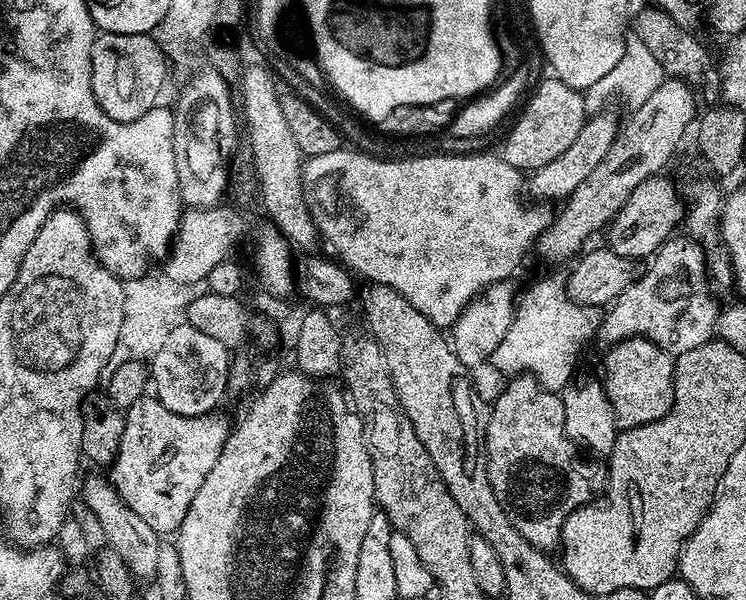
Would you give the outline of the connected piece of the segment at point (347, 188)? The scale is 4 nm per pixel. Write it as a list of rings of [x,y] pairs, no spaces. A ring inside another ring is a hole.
[[[341,150],[338,152],[331,152],[330,154],[309,156],[303,161],[302,164],[302,172],[305,177],[311,178],[311,176],[316,176],[316,181],[314,181],[313,184],[311,181],[310,184],[310,196],[314,201],[314,217],[316,229],[319,232],[319,239],[323,241],[324,244],[325,242],[328,243],[329,246],[337,252],[335,255],[338,257],[339,263],[351,269],[351,271],[355,273],[357,277],[365,276],[363,278],[365,281],[371,282],[373,284],[385,284],[394,290],[398,290],[402,294],[402,298],[406,298],[410,302],[410,306],[414,306],[417,308],[417,310],[419,310],[419,312],[426,314],[428,316],[428,321],[437,326],[453,325],[456,319],[458,319],[458,317],[462,314],[464,308],[467,307],[469,303],[471,303],[473,297],[483,292],[489,284],[494,284],[499,280],[509,279],[509,277],[513,275],[511,272],[514,271],[515,268],[523,262],[524,255],[526,255],[527,252],[531,253],[533,251],[536,240],[552,224],[552,217],[554,215],[553,209],[550,210],[548,208],[543,208],[543,206],[540,204],[524,204],[525,193],[522,191],[522,189],[526,184],[525,177],[522,175],[521,169],[510,167],[509,164],[504,161],[503,155],[496,154],[496,156],[491,156],[491,154],[488,152],[476,152],[473,154],[473,156],[436,156],[437,154],[429,154],[427,156],[409,156],[407,158],[381,158],[375,154],[369,154],[363,150],[348,151],[350,152],[347,152],[347,150]]]

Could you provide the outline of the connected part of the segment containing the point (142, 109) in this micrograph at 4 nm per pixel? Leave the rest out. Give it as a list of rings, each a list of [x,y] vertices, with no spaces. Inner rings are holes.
[[[100,32],[96,43],[92,45],[92,85],[96,101],[116,120],[137,120],[142,114],[157,107],[160,91],[164,88],[164,79],[168,76],[166,57],[160,51],[160,45],[151,35],[139,32],[138,34],[114,34],[113,32]]]

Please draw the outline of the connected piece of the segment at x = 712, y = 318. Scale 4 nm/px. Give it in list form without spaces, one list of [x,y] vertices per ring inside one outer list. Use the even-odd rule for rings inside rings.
[[[670,238],[656,249],[647,261],[648,269],[645,267],[639,279],[613,300],[600,316],[598,340],[604,346],[628,340],[631,336],[640,336],[643,340],[663,346],[673,357],[678,357],[686,350],[694,350],[694,346],[708,343],[717,335],[718,307],[708,297],[709,281],[706,279],[704,252],[692,240],[676,239]]]

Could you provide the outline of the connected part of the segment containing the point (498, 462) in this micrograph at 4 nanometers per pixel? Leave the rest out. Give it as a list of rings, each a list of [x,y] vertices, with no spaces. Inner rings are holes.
[[[516,374],[505,383],[501,396],[490,404],[490,410],[492,413],[489,416],[487,413],[484,430],[490,486],[494,486],[494,494],[498,494],[498,502],[502,502],[514,530],[536,548],[552,550],[560,544],[560,531],[566,518],[575,508],[581,508],[593,499],[592,480],[580,461],[578,445],[566,434],[564,401],[557,393],[541,388],[533,376]]]

